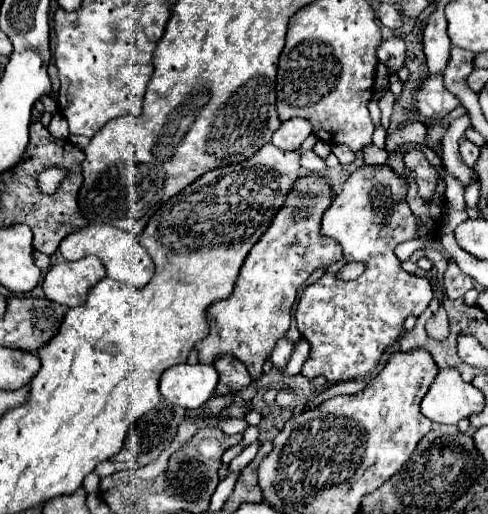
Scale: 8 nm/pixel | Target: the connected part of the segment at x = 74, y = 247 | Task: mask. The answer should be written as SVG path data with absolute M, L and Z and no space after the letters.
M105 223L87 225L87 227L67 235L61 241L59 251L67 261L77 261L85 255L97 255L107 269L107 277L123 281L123 283L131 285L133 289L141 289L143 285L147 285L155 273L155 263L151 261L149 253L143 249L143 245L135 237L125 233L123 229L117 229L117 227L111 227Z

